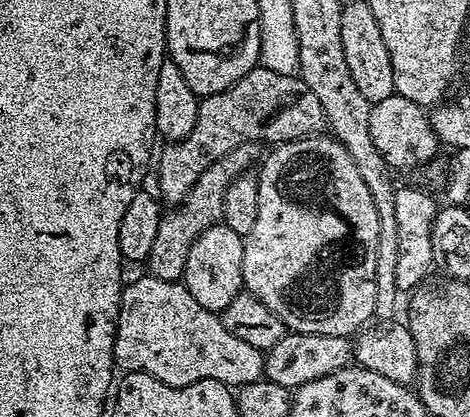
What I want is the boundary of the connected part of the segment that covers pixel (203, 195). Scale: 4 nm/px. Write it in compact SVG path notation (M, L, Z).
M245 142L232 148L232 152L228 152L228 156L220 156L220 160L208 164L208 168L204 168L204 172L200 172L200 180L196 180L196 184L192 184L192 188L183 202L177 203L163 213L160 229L156 231L156 241L152 243L152 252L146 257L144 263L145 269L150 269L147 270L149 277L169 282L182 282L185 279L186 261L192 244L210 226L216 226L222 222L224 196L230 185L247 173L254 161L254 165L259 161L258 150L260 150L260 146L257 142Z

